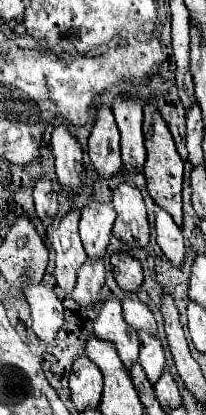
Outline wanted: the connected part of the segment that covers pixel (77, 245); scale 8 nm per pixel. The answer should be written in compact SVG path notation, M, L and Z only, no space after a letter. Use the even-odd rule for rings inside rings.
M71 209L63 215L59 225L49 233L49 241L55 247L55 277L63 291L71 293L77 279L77 269L87 259L83 243L79 239L79 209Z

